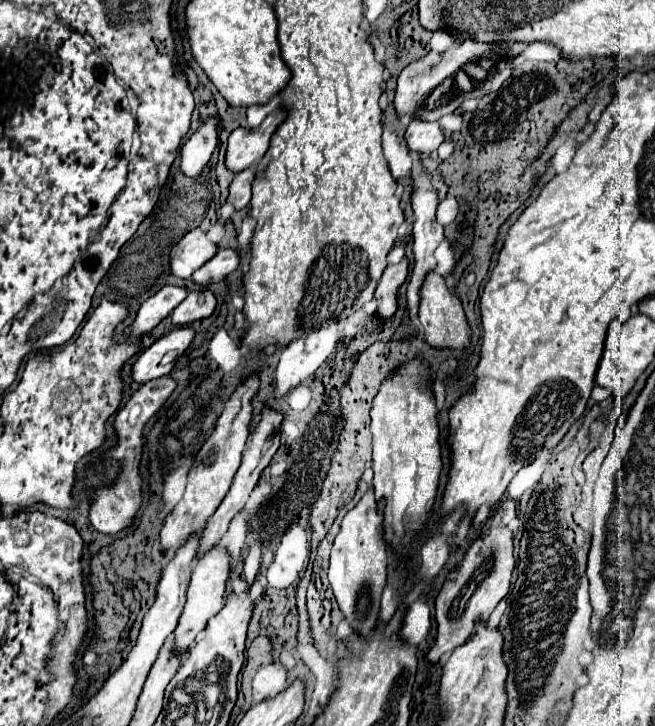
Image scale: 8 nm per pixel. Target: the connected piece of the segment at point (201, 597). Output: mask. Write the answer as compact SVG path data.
M210 549L204 559L200 559L194 565L192 579L186 591L186 605L180 613L178 625L174 629L174 643L172 643L172 653L174 655L184 655L190 643L196 639L196 635L206 627L206 623L222 609L222 599L224 599L224 589L226 589L226 579L228 579L228 559L230 553L226 549Z

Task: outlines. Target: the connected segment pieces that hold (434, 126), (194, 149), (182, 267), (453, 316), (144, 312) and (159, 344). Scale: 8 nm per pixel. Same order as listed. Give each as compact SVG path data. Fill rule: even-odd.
M412 121L404 133L404 141L408 151L420 155L430 155L438 149L438 145L444 141L444 135L438 127L438 123L426 123L426 121Z
M208 119L180 149L180 171L194 179L198 177L206 163L210 161L216 145L218 145L218 131L216 131L218 119Z
M192 229L172 247L170 273L188 279L214 253L216 253L216 243L208 241L200 229Z
M430 271L428 277L424 279L420 287L420 307L418 307L418 317L424 327L426 341L432 347L454 347L454 349L464 349L470 343L470 329L462 311L462 303L458 297L454 297L448 289L448 283L444 277L440 277L436 271Z
M176 285L162 287L158 293L148 297L138 307L138 311L134 315L134 321L126 327L126 335L140 337L140 335L148 333L150 329L154 329L164 317L168 317L168 313L172 313L172 309L180 301L184 301L186 295L188 295L188 291L184 287L176 287Z
M176 327L168 335L156 339L150 347L136 353L128 379L132 383L146 383L152 379L158 379L162 375L168 375L174 367L174 361L178 353L184 353L188 345L192 343L192 329L188 327Z

